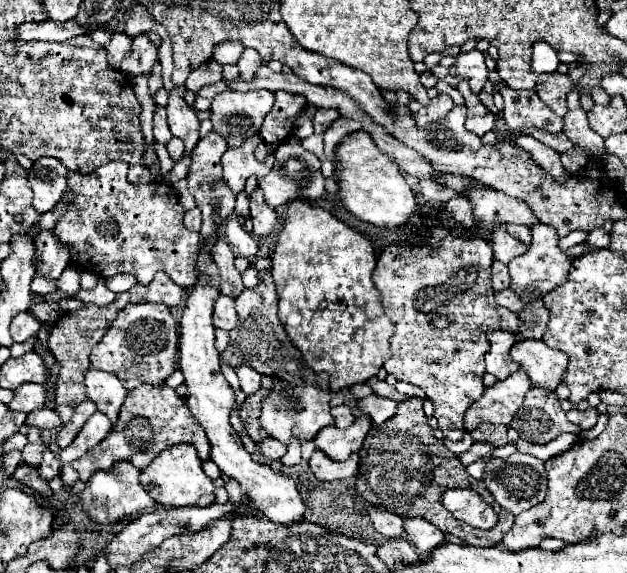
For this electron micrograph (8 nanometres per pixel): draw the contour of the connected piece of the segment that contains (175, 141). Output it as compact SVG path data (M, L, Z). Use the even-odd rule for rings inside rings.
M173 137L167 144L166 144L167 151L170 157L174 161L178 161L180 157L182 157L182 153L184 153L184 143L180 141L180 139Z

